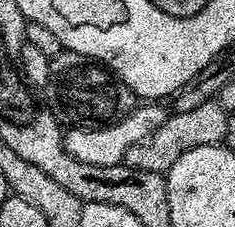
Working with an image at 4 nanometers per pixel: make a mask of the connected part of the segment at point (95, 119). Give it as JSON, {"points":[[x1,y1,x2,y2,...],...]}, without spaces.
{"points":[[67,50,51,57,50,78,42,90,42,96,61,125,78,128,116,124,138,106,138,98,113,72,97,60]]}

